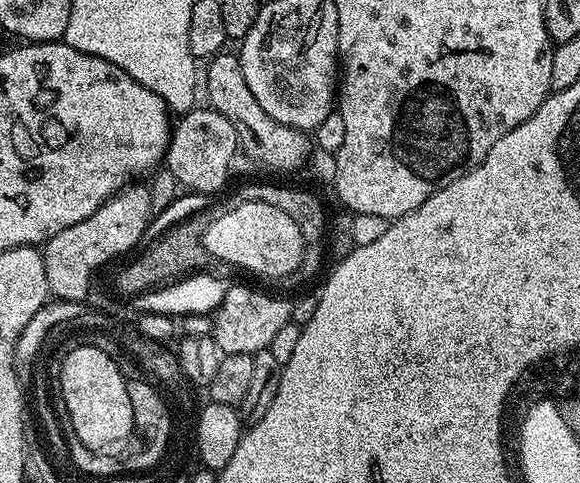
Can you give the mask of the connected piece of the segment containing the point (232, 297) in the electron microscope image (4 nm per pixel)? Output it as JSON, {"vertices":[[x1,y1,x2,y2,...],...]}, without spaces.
{"vertices":[[228,285,227,294,213,314,213,337,224,354,255,355,259,350,270,347,273,336,291,321,291,302,262,294,251,286]]}

